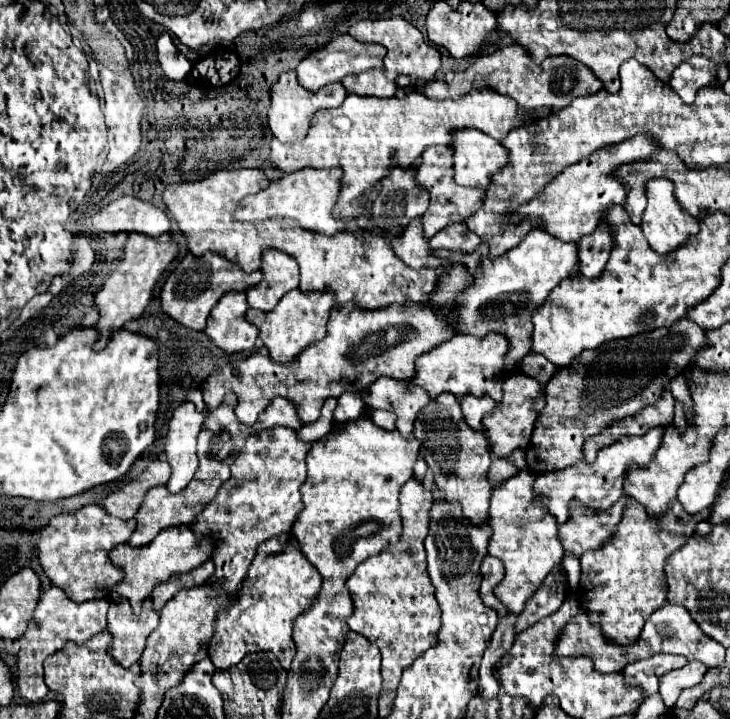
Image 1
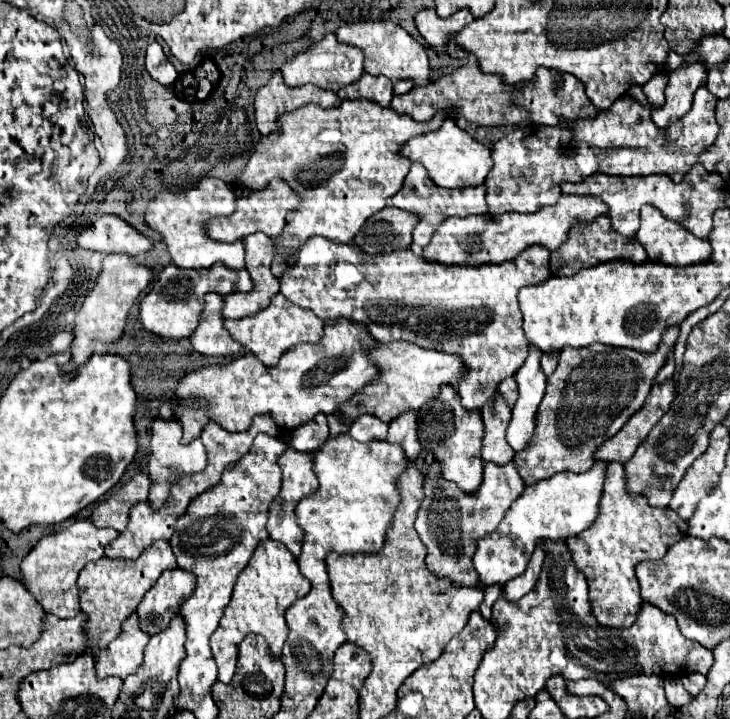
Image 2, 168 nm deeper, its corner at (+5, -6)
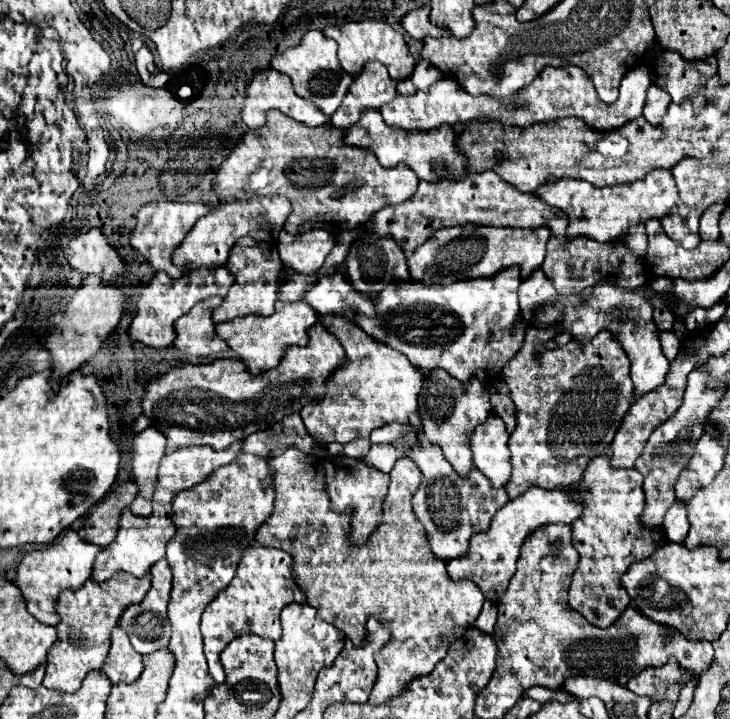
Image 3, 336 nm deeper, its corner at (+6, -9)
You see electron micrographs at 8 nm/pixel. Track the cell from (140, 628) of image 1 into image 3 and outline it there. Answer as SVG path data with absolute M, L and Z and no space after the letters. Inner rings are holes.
M115 627L111 633L111 649L103 665L103 673L111 683L135 681L143 671L141 655L131 647L127 633L121 627Z

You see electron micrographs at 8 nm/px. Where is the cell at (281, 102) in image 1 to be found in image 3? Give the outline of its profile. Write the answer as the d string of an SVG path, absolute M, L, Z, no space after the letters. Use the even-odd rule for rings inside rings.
M271 67L259 71L259 73L251 79L251 83L249 83L249 87L247 87L247 101L245 101L245 107L243 107L243 111L241 111L243 123L245 123L249 129L259 129L259 127L263 127L265 115L267 115L269 109L279 109L279 111L283 111L287 117L291 117L291 119L295 119L295 121L301 121L301 123L305 123L305 125L309 125L309 127L323 125L323 123L327 123L327 119L329 119L329 117L323 115L323 111L319 111L311 101L295 95L289 77L283 75L283 73L279 73L279 71L275 71L275 69L271 69Z

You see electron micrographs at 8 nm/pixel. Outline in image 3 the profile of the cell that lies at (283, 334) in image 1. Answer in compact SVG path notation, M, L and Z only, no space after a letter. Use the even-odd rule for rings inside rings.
M277 301L275 313L269 317L245 315L243 319L233 319L233 321L215 325L215 331L247 363L247 369L253 375L257 375L257 373L275 369L277 363L283 359L283 351L287 351L287 347L307 343L307 331L315 321L317 321L317 315L311 307L307 307L307 303Z

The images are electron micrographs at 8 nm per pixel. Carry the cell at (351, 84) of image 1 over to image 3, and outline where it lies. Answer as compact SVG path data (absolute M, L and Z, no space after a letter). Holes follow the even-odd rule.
M371 61L363 67L359 75L355 75L355 83L347 91L339 111L331 117L333 127L351 127L359 121L361 113L371 107L379 109L383 103L389 103L397 97L395 85L387 75L387 67L379 61Z

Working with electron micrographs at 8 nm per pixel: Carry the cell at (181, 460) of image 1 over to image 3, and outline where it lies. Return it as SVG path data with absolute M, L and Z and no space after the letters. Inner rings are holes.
M155 427L143 429L133 441L133 479L139 485L139 497L131 503L131 511L139 517L151 515L157 467L165 455L165 443L167 437L163 437L163 431L157 431Z

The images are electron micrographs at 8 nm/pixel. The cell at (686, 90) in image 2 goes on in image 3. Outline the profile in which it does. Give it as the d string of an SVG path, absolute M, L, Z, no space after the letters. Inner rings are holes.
M651 85L647 89L647 103L643 109L643 117L653 125L661 123L661 117L667 113L667 103L669 103L667 91L661 89L659 85Z

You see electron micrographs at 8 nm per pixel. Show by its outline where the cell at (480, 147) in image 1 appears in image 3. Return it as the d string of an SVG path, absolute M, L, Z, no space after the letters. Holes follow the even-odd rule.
M367 109L359 123L351 125L347 129L347 137L345 137L347 145L357 145L357 147L365 147L371 149L379 163L383 167L395 167L399 161L403 161L407 167L411 167L415 171L415 175L421 181L439 181L441 177L435 173L435 165L437 163L447 163L447 167L451 167L451 171L447 171L447 179L455 181L455 179L463 179L463 155L459 155L459 151L455 151L455 131L451 125L443 125L435 131L403 131L397 127L389 127L383 117L379 115L379 111L371 111Z

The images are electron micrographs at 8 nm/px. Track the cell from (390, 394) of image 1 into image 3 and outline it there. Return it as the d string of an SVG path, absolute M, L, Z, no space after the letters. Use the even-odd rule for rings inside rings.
M391 423L387 427L381 427L381 429L375 429L371 433L371 443L395 443L399 437L407 435L411 431L411 425L397 425L397 423Z

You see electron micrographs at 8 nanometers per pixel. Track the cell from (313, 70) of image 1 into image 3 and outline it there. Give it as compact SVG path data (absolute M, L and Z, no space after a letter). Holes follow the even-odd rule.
M307 31L297 47L291 47L285 53L275 55L271 59L271 67L289 75L295 93L313 101L329 117L335 113L335 109L339 107L347 89L353 83L353 77L345 73L337 61L337 43L333 39L327 39L321 31Z

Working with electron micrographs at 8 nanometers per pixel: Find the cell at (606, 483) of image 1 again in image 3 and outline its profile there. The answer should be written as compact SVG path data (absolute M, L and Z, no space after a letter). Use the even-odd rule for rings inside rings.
M531 487L523 495L511 499L503 509L499 509L495 513L487 531L471 537L467 555L447 563L447 571L449 571L451 579L475 581L479 585L479 589L483 591L483 595L487 599L491 599L493 603L497 603L503 597L503 593L507 591L511 577L515 575L515 565L517 565L519 551L523 547L525 537L531 535L531 531L539 529L541 525L559 523L559 521L573 523L575 519L579 519L579 515L583 513L583 505L575 503L571 499L575 493L577 493L577 489L573 489L573 487L559 487L559 491L545 491L541 487Z

